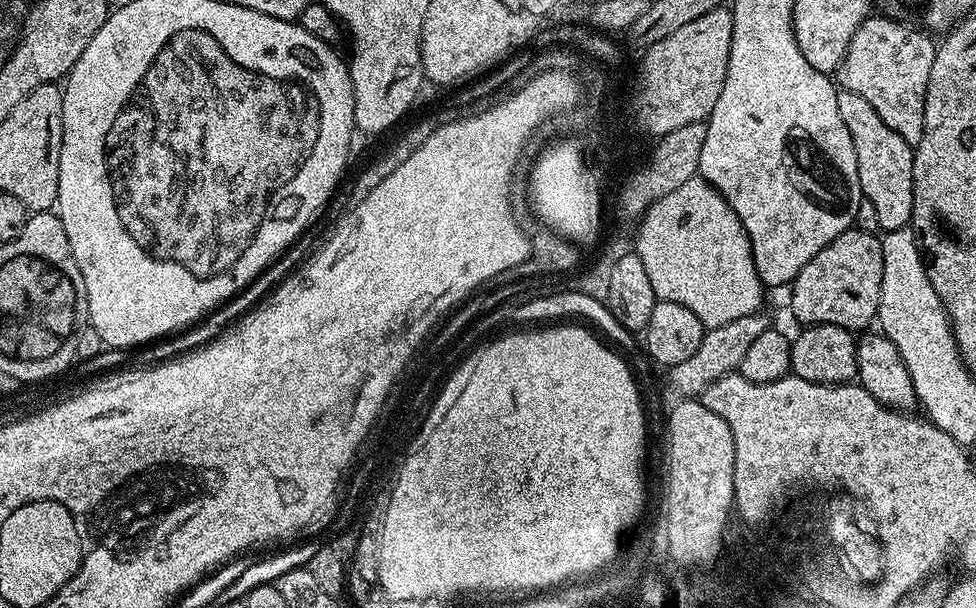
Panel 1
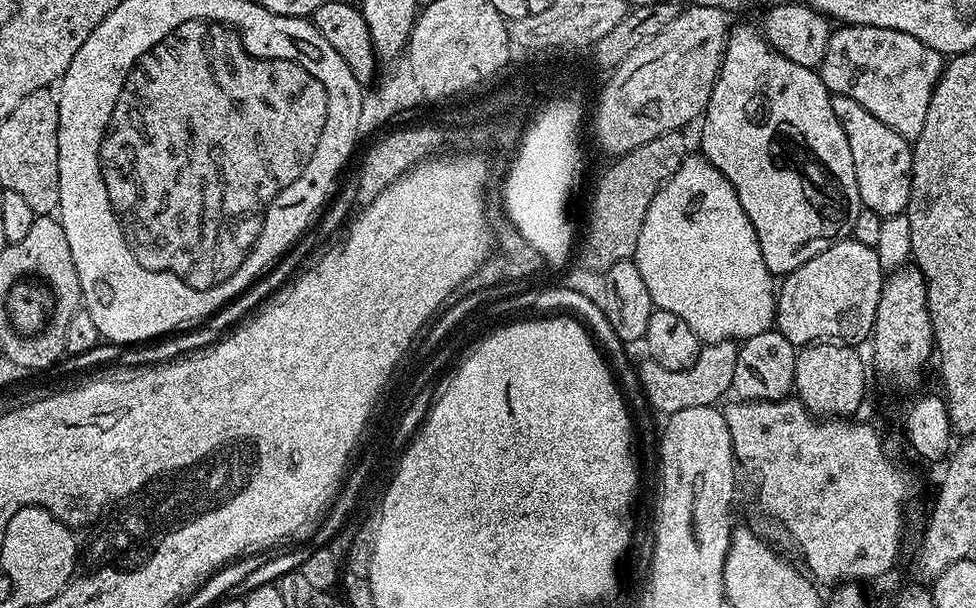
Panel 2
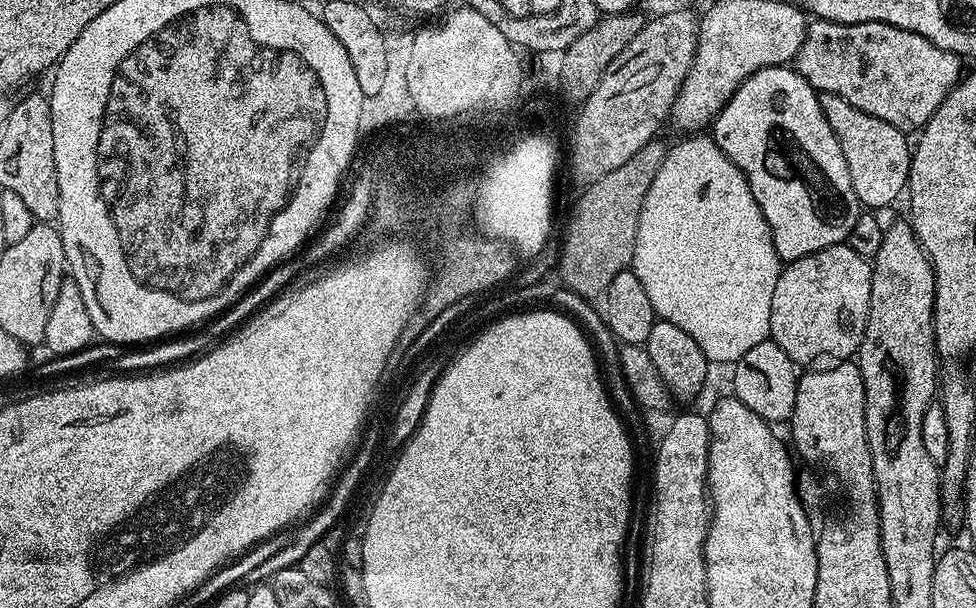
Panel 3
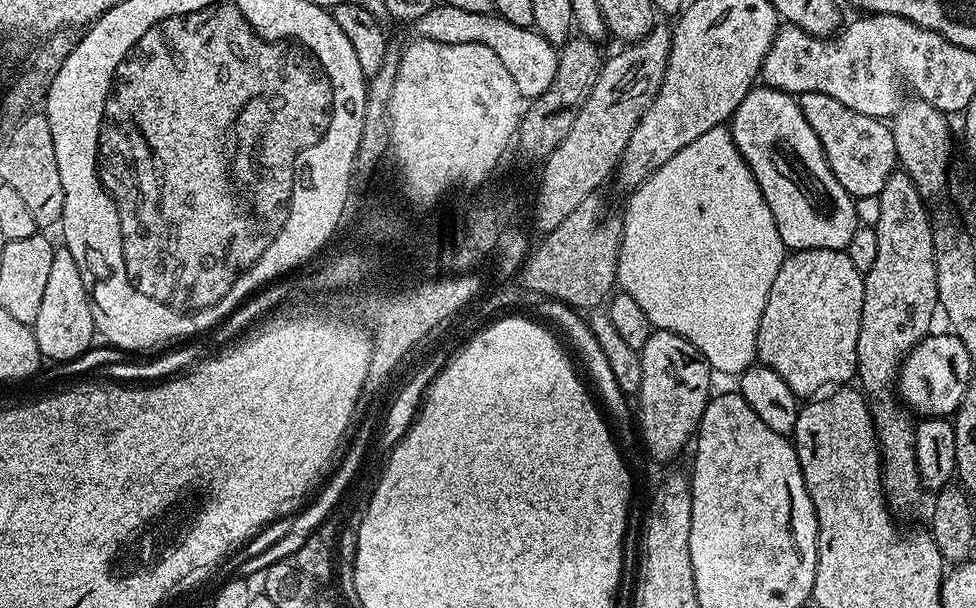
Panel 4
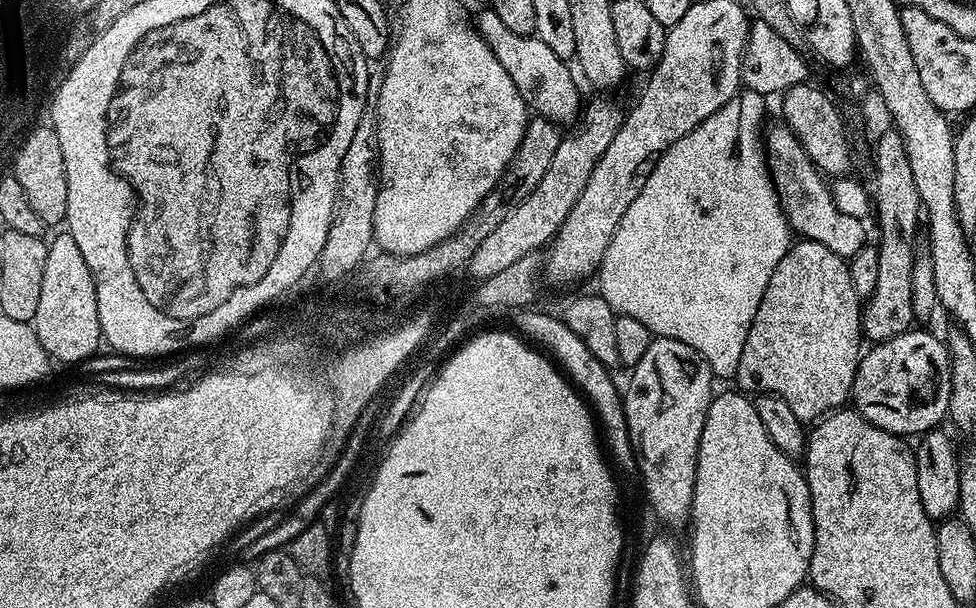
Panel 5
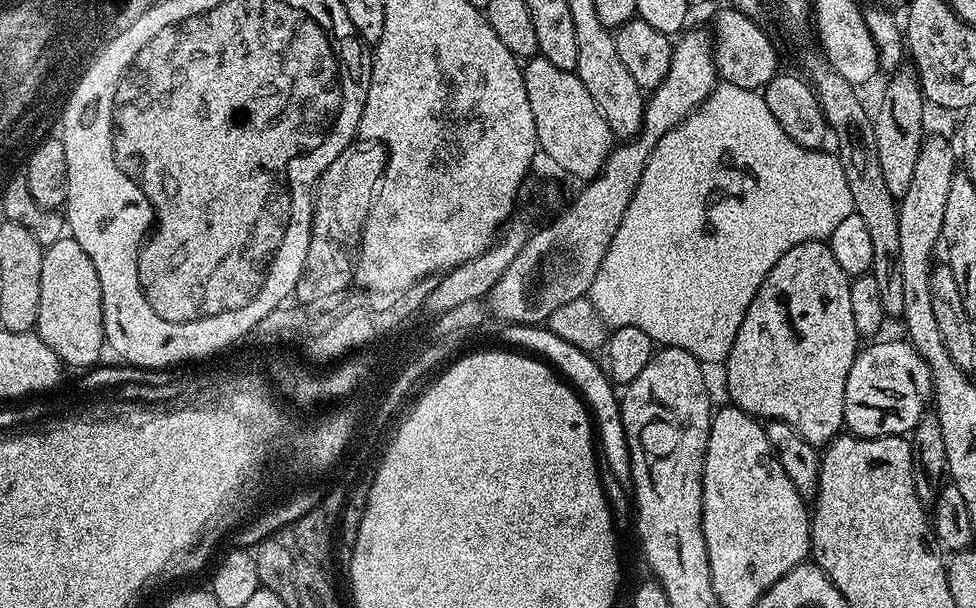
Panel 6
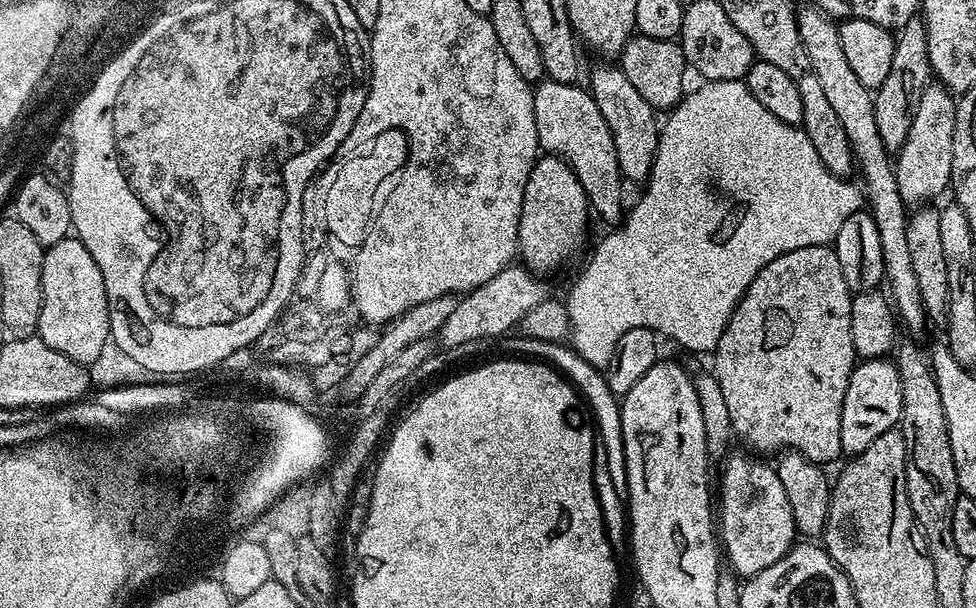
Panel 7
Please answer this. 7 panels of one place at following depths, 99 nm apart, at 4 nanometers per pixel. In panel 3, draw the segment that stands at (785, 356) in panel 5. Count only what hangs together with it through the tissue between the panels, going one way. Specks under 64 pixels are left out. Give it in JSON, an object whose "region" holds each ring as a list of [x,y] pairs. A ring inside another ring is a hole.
{"region":[[[846,242],[787,261],[781,267],[778,286],[774,286],[774,298],[770,298],[770,338],[786,350],[792,363],[797,366],[808,364],[819,356],[833,356],[831,359],[836,362],[855,357],[868,325],[871,281],[872,260],[858,254],[858,250]]]}

